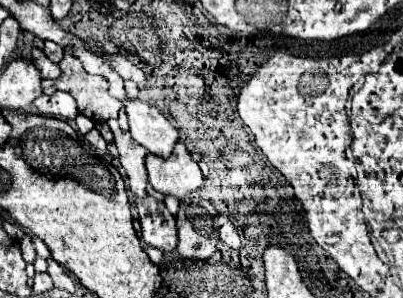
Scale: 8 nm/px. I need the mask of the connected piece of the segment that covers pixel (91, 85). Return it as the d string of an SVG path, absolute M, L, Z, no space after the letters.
M70 47L64 49L64 59L60 61L62 75L58 79L44 79L42 87L56 87L58 91L70 93L76 103L78 111L92 121L106 121L110 119L110 93L108 81L100 75L90 75L84 71L80 59L72 53Z

